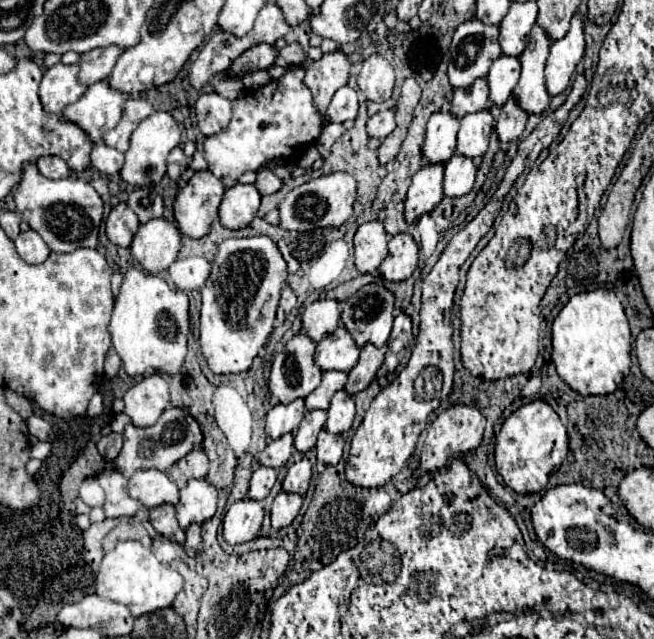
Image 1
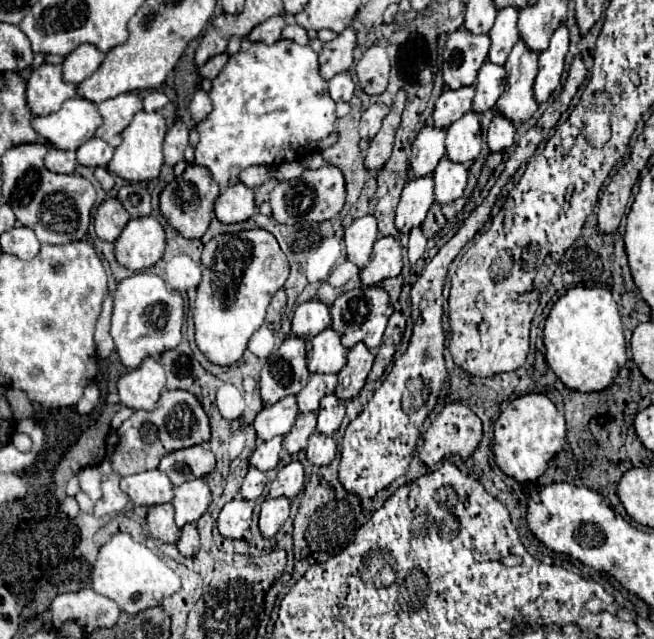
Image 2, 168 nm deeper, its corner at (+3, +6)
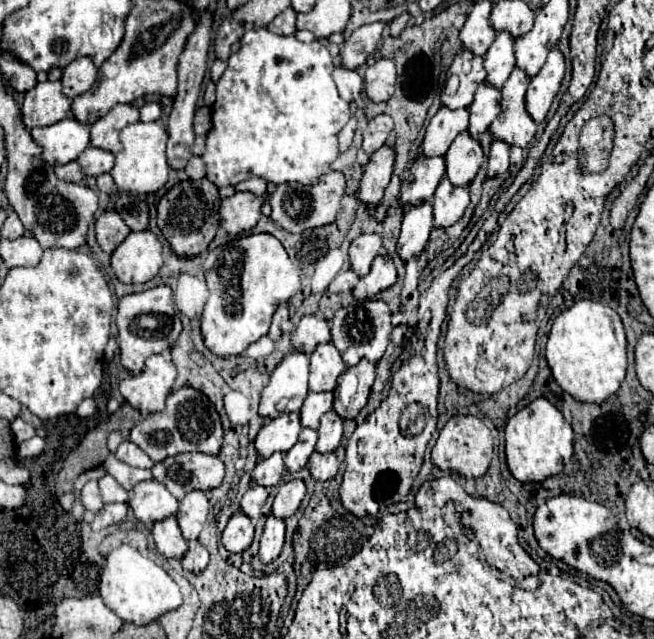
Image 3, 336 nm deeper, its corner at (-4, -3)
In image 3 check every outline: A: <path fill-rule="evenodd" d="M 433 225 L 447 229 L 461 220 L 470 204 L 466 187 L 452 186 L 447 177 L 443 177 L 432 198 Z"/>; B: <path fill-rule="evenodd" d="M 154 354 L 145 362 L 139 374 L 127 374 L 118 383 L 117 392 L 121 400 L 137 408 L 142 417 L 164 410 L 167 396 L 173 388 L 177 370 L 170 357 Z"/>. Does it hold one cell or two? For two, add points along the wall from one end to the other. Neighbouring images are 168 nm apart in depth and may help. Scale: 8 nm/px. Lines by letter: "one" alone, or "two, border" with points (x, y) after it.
A: one
B: one

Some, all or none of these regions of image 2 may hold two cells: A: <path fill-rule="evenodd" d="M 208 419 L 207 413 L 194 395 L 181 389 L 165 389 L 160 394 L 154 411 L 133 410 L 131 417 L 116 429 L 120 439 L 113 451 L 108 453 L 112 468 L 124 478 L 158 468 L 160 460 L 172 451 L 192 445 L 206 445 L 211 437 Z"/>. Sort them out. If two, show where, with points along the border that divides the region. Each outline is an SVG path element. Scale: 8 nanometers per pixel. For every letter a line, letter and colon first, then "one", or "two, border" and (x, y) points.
A: one

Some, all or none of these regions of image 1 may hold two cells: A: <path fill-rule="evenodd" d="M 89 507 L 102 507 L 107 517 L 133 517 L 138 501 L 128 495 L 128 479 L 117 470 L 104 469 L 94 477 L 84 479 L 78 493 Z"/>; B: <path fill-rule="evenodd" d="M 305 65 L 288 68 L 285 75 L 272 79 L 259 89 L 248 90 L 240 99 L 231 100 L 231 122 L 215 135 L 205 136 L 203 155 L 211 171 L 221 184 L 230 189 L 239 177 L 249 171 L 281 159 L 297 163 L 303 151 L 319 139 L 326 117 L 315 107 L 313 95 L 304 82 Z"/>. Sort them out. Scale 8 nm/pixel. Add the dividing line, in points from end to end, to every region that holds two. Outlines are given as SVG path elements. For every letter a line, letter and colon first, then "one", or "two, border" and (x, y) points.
A: two, border (96, 477), (96, 481), (105, 495), (102, 506)
B: one

